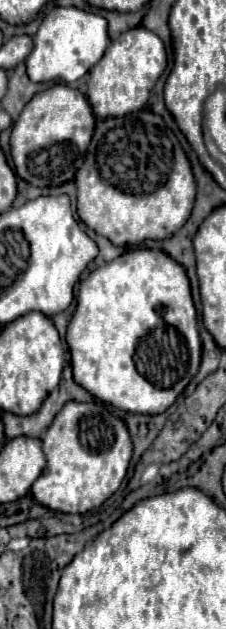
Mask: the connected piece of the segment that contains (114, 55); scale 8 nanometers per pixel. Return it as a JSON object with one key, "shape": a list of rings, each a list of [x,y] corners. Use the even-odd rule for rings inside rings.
{"shape":[[[144,27],[124,31],[118,39],[110,41],[102,61],[90,69],[88,75],[88,101],[96,117],[124,117],[142,109],[150,97],[152,87],[166,69],[166,51],[160,37]]]}

